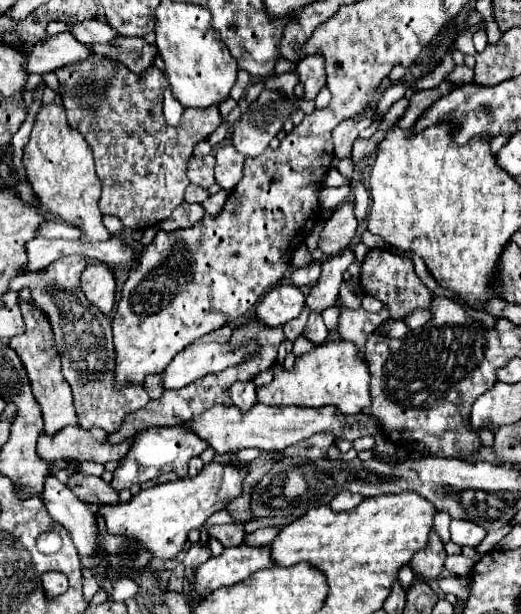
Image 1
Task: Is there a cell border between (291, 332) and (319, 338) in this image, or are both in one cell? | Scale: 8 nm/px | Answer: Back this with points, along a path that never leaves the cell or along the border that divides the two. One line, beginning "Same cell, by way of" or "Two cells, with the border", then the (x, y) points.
Two cells, with the border (303, 333), (304, 329), (306, 328), (310, 313)

